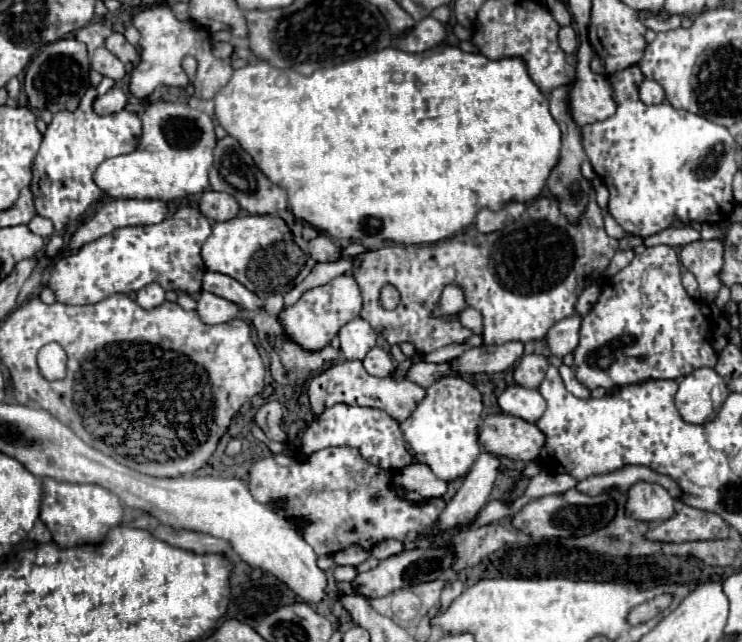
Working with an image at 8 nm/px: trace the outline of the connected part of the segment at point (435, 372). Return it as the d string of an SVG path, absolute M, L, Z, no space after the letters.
M419 361L415 363L409 373L407 373L407 379L421 385L421 387L429 387L433 385L437 379L441 377L447 377L447 375L453 375L449 371L449 365L447 363L441 363L441 365L431 365L431 363L425 363L425 361Z

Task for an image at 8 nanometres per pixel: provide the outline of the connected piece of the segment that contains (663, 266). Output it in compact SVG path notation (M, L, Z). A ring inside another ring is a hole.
M669 245L645 249L641 255L635 255L625 269L611 277L609 285L601 291L599 301L583 317L579 335L573 371L587 389L627 387L649 379L679 379L689 375L689 371L717 365L717 353L711 347L709 321L703 317L701 305L685 293L679 259Z

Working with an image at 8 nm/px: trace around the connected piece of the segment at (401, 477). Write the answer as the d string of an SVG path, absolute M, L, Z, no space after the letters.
M413 463L395 473L393 485L399 485L397 493L411 503L423 503L431 497L443 497L447 493L449 481L435 477L427 465Z

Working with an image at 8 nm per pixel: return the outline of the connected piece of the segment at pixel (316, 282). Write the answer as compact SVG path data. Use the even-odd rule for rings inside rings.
M339 259L339 261L333 261L333 263L317 263L313 267L313 271L303 279L303 283L293 287L285 295L285 305L293 305L305 291L309 291L313 287L319 287L319 285L325 285L331 279L335 279L339 275L345 275L347 271L351 271L351 259Z

